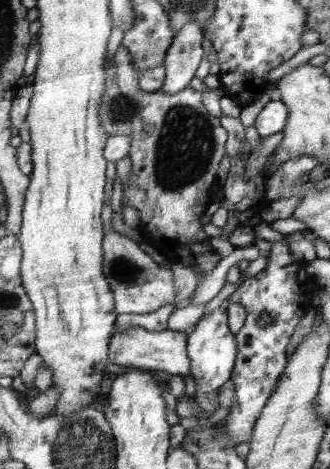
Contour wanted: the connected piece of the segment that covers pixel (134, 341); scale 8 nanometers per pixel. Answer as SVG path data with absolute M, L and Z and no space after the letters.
M128 327L114 331L110 355L116 365L138 367L144 370L166 371L170 375L190 374L187 354L187 336L183 332L165 330L150 332L140 327Z

